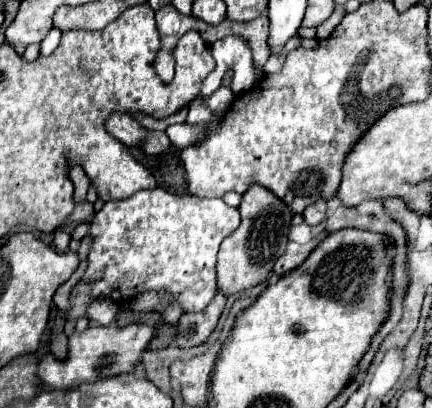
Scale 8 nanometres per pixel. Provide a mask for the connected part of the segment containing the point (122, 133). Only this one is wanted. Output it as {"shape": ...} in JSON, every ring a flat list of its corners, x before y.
{"shape":[[114,112,108,116,106,132,128,146,138,146,146,134,146,130,130,114,122,114,122,112]]}

